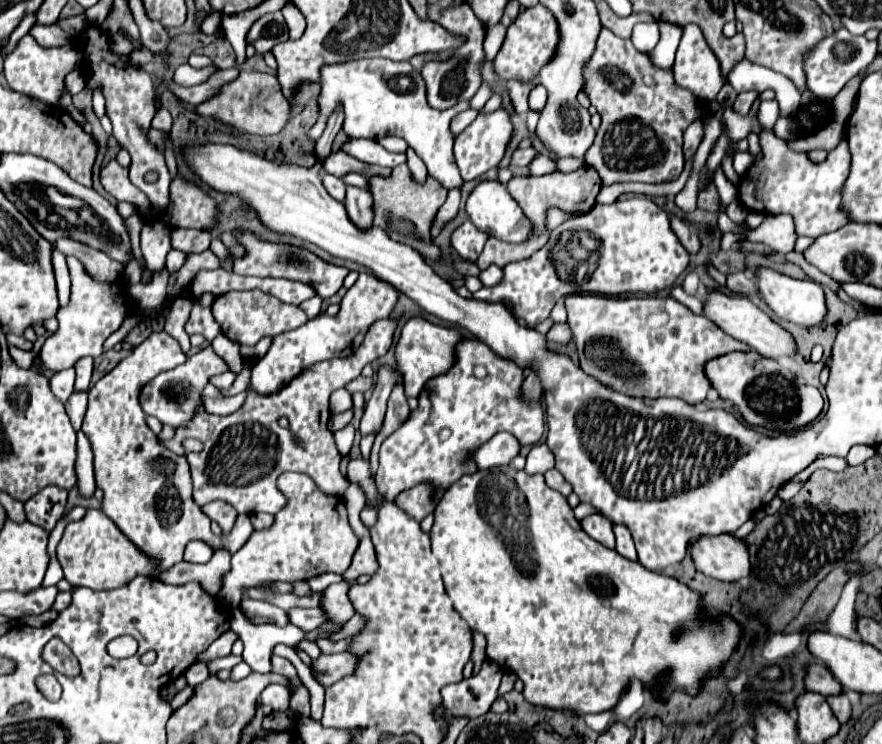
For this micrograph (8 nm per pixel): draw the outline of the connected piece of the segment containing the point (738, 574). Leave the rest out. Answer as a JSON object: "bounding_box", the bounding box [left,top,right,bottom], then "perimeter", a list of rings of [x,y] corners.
{"bounding_box":[688,533,750,581],"perimeter":[[[732,533],[722,535],[700,535],[688,553],[696,571],[718,581],[740,581],[750,575],[750,557],[746,541]]]}

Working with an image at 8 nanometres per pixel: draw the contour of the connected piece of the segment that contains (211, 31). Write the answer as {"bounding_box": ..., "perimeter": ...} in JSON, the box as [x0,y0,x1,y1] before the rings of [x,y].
{"bounding_box":[202,15,222,35],"perimeter":[[[208,15],[206,19],[204,19],[204,23],[202,23],[202,31],[206,33],[206,35],[218,35],[218,29],[222,27],[222,25],[218,25],[220,23],[220,17],[218,15]]]}

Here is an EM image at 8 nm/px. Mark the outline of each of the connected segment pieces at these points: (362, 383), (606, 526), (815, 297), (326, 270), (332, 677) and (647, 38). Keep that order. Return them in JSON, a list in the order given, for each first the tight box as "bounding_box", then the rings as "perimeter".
[{"bounding_box":[346,377,372,393],"perimeter":[[[358,377],[358,379],[354,379],[352,383],[346,385],[346,389],[348,389],[350,393],[356,393],[356,391],[364,393],[364,391],[368,391],[370,387],[372,387],[372,379],[366,379],[366,377]]]},{"bounding_box":[580,515,614,549],"perimeter":[[[588,515],[580,523],[582,523],[582,529],[592,539],[602,543],[604,547],[614,549],[614,531],[612,531],[612,521],[610,519],[606,519],[604,515]]]},{"bounding_box":[758,269,828,325],"perimeter":[[[760,269],[758,271],[758,289],[762,293],[762,299],[770,305],[770,309],[778,317],[782,317],[790,323],[820,325],[828,317],[828,305],[826,305],[824,289],[812,279],[794,279],[794,277],[782,275],[782,273],[772,271],[772,269]]]},{"bounding_box":[234,233,348,299],"perimeter":[[[236,233],[236,239],[246,247],[246,257],[244,259],[234,259],[234,273],[238,275],[256,275],[256,277],[286,277],[286,279],[296,279],[296,281],[304,281],[310,283],[316,293],[324,299],[324,297],[332,297],[340,287],[344,277],[348,275],[346,267],[338,267],[332,263],[322,261],[320,257],[316,257],[310,251],[292,247],[292,245],[278,245],[278,243],[268,243],[258,239],[252,233]]]},{"bounding_box":[314,651,358,687],"perimeter":[[[342,651],[342,653],[334,653],[334,655],[322,655],[318,661],[314,661],[316,679],[324,687],[330,687],[338,679],[350,675],[350,671],[354,671],[356,665],[358,665],[358,659],[354,659],[354,655],[350,655],[350,651]]]},{"bounding_box":[632,21,660,53],"perimeter":[[[657,21],[650,23],[636,23],[632,33],[632,43],[638,51],[650,53],[657,45],[660,38],[660,31]]]}]

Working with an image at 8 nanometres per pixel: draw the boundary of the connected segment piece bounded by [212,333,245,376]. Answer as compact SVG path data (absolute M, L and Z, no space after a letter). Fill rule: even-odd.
M221 333L212 341L212 347L214 347L214 351L228 363L230 371L236 373L236 376L238 376L245 362L240 354L240 345L234 343L234 341L230 341L230 339Z

